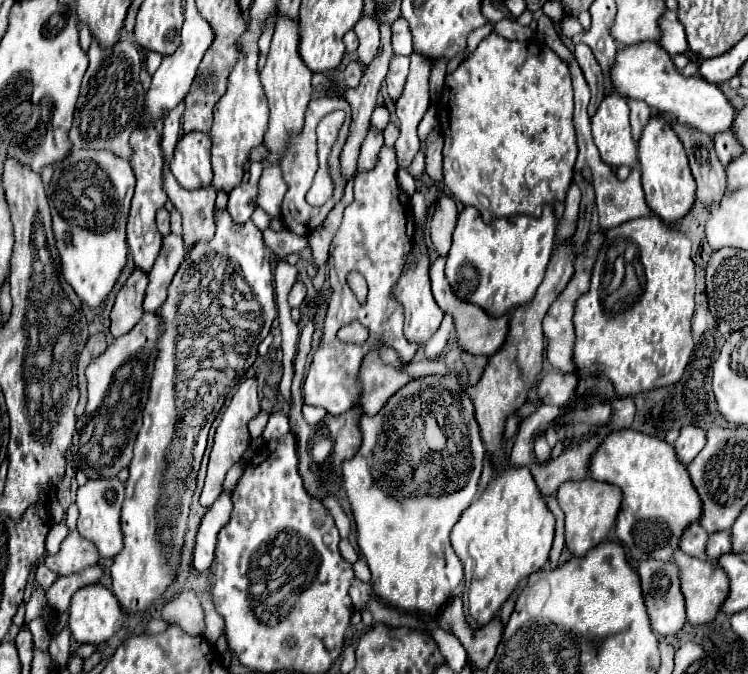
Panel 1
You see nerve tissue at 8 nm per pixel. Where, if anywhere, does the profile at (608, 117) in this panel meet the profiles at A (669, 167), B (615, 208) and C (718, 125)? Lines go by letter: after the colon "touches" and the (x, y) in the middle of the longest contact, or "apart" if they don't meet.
A: touches (636, 154)
B: touches (597, 147)
C: touches (623, 96)

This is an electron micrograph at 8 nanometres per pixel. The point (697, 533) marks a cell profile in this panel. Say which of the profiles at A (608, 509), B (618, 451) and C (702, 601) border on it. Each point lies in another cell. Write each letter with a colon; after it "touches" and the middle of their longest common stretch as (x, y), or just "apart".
A: apart
B: touches (683, 532)
C: touches (692, 555)

